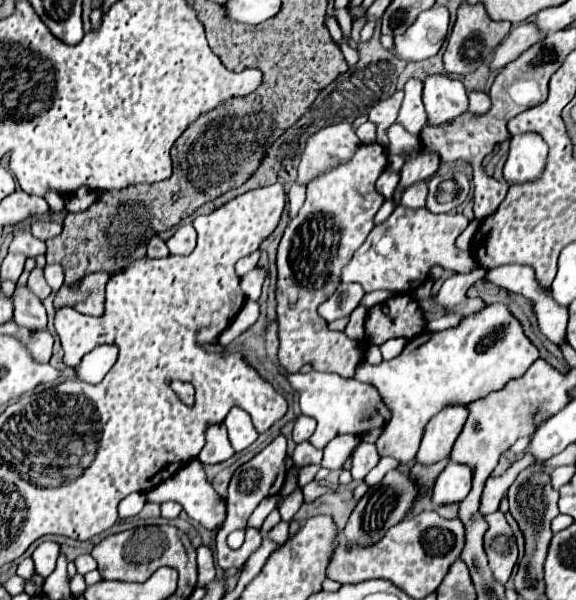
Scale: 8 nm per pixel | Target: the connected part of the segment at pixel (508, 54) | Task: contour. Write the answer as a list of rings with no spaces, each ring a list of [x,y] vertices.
[[[524,22],[520,26],[516,26],[506,40],[496,48],[492,60],[488,62],[490,72],[502,70],[508,62],[516,60],[524,50],[528,50],[534,42],[538,42],[542,38],[542,34],[538,34],[538,30],[534,30],[534,22]]]

